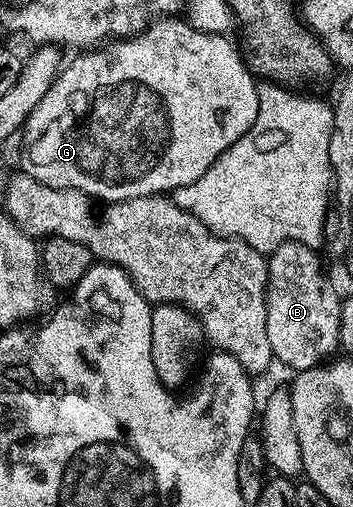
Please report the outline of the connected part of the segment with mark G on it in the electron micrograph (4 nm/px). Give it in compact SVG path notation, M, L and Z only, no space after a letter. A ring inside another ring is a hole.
M161 18L149 24L137 36L117 39L103 50L88 50L83 54L73 55L76 57L69 64L67 61L66 66L61 67L54 86L50 86L50 90L46 90L46 98L42 98L38 106L34 106L30 118L24 123L22 129L24 148L28 151L29 162L32 163L29 168L26 168L27 175L38 178L38 182L46 186L73 188L85 192L87 196L100 202L171 194L182 186L190 186L190 182L198 182L198 178L202 178L202 174L210 170L212 163L227 148L234 146L234 142L238 142L238 138L242 138L242 134L246 134L250 126L254 126L254 118L258 118L258 90L256 89L258 80L252 69L248 67L241 49L237 45L235 48L228 41L227 35L200 32L185 19L184 21L180 19Z

